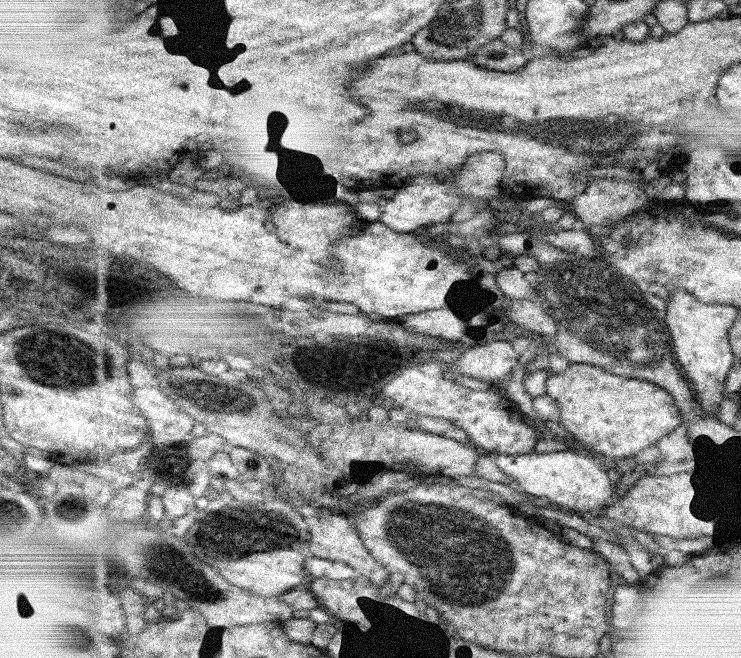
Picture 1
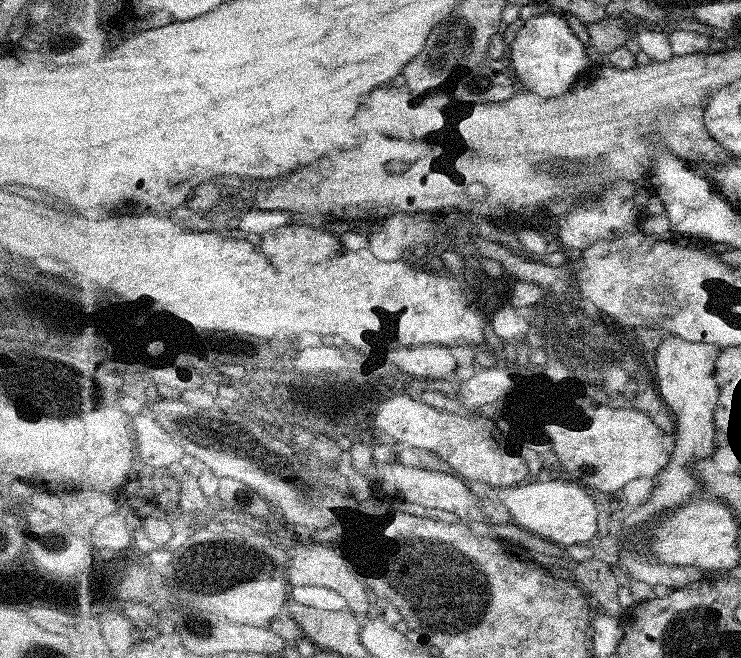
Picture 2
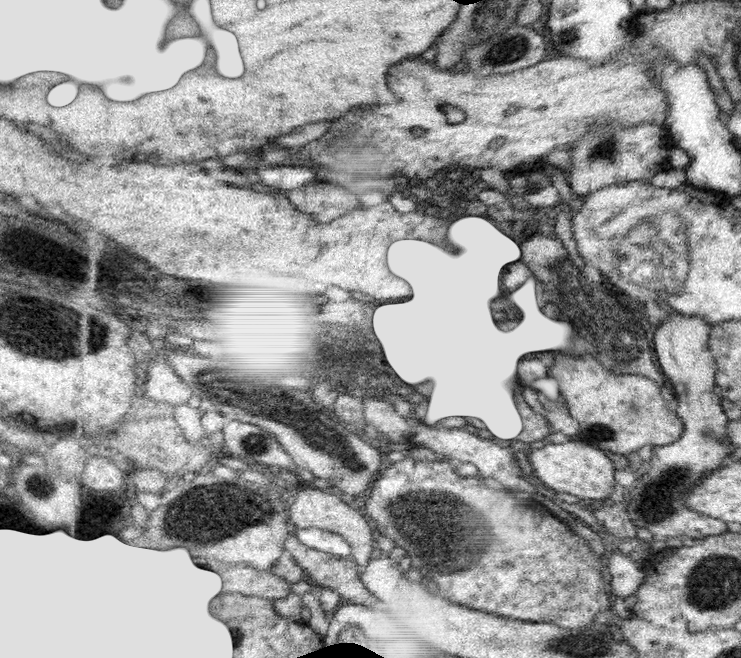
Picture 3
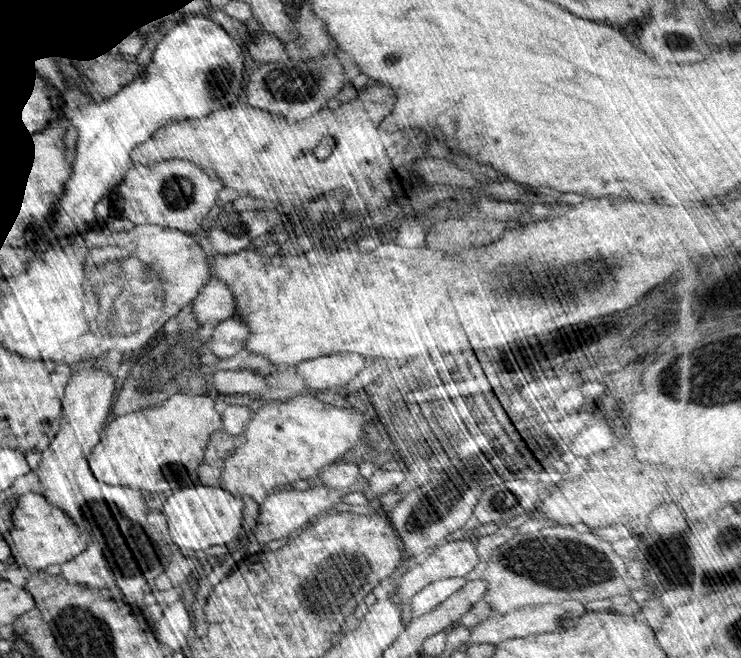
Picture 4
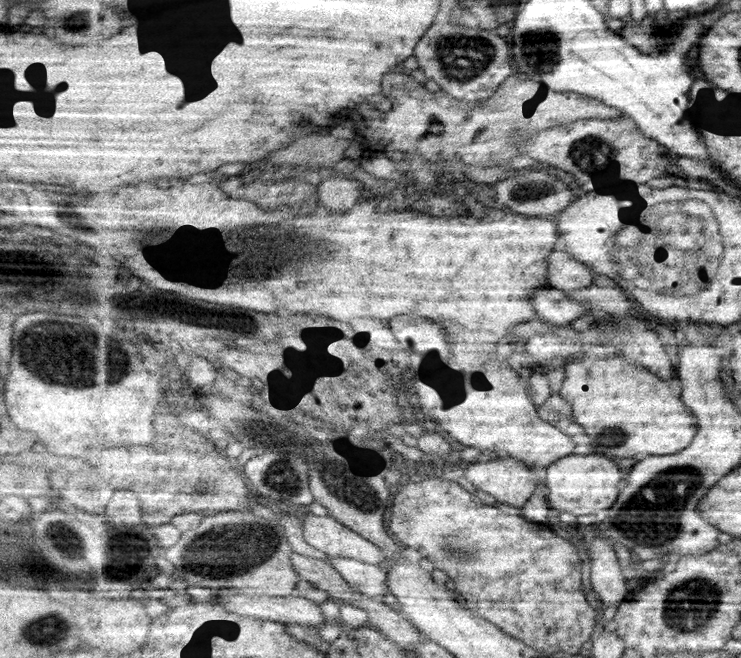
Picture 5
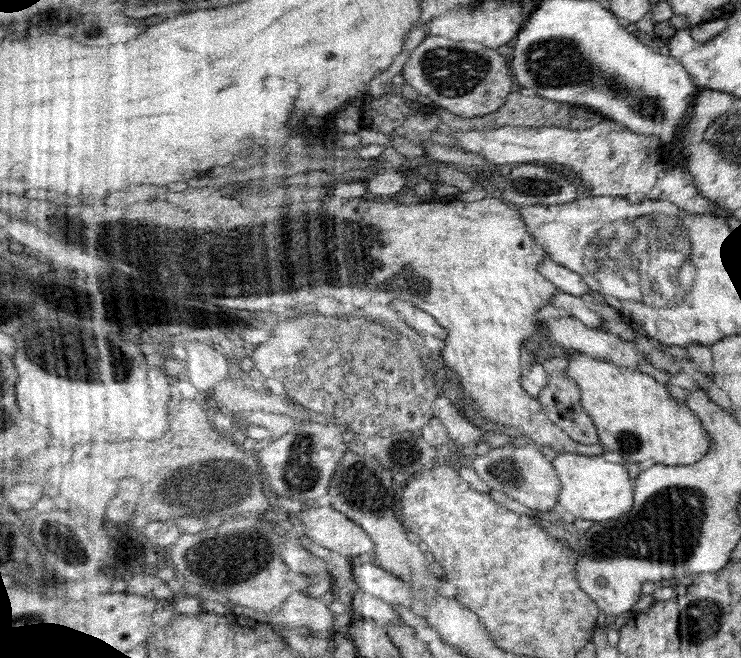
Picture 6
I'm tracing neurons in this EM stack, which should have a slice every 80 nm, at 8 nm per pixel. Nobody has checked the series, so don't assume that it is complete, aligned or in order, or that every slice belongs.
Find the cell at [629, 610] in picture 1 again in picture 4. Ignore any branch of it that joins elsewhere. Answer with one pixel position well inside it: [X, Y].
[172, 632]

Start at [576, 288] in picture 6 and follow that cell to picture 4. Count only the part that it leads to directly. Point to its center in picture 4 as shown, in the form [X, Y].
[214, 301]

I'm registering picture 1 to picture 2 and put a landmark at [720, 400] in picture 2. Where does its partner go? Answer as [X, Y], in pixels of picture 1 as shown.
[734, 366]

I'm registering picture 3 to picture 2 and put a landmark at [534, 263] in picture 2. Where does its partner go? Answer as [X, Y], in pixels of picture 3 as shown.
[541, 215]

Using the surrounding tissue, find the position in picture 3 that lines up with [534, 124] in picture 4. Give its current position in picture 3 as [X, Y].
[246, 84]

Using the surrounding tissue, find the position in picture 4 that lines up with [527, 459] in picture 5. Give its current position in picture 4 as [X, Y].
[253, 491]

